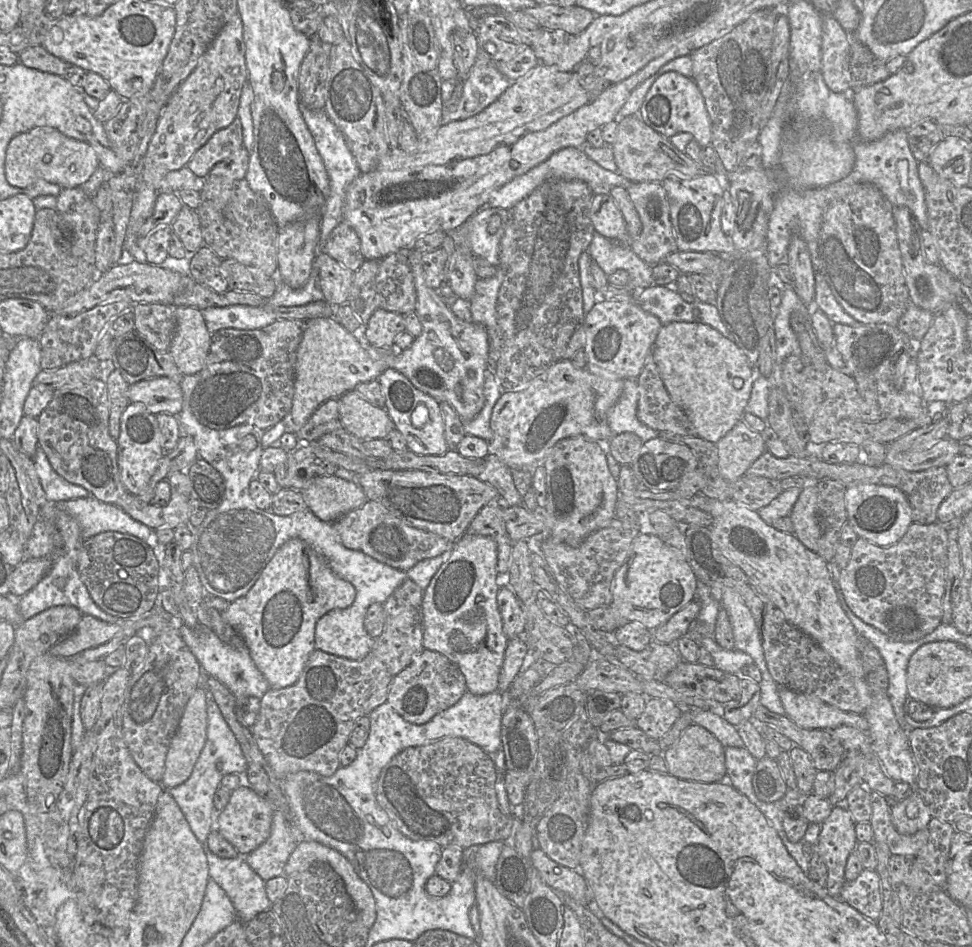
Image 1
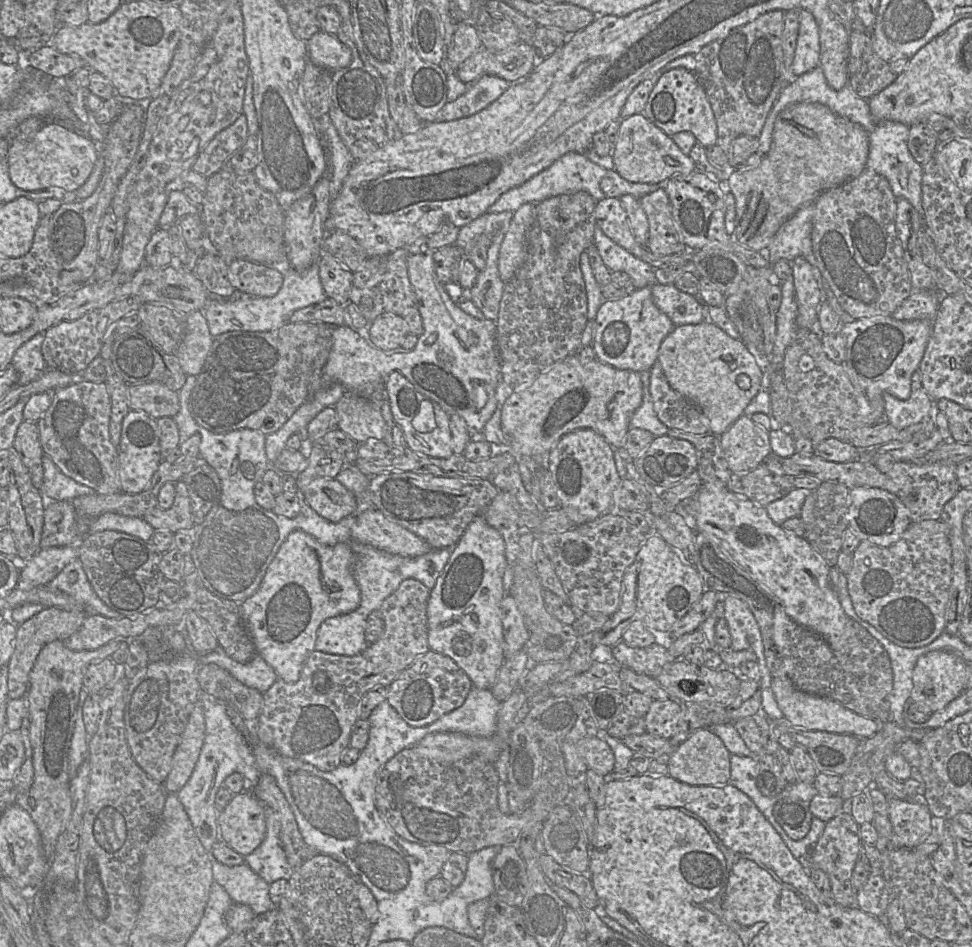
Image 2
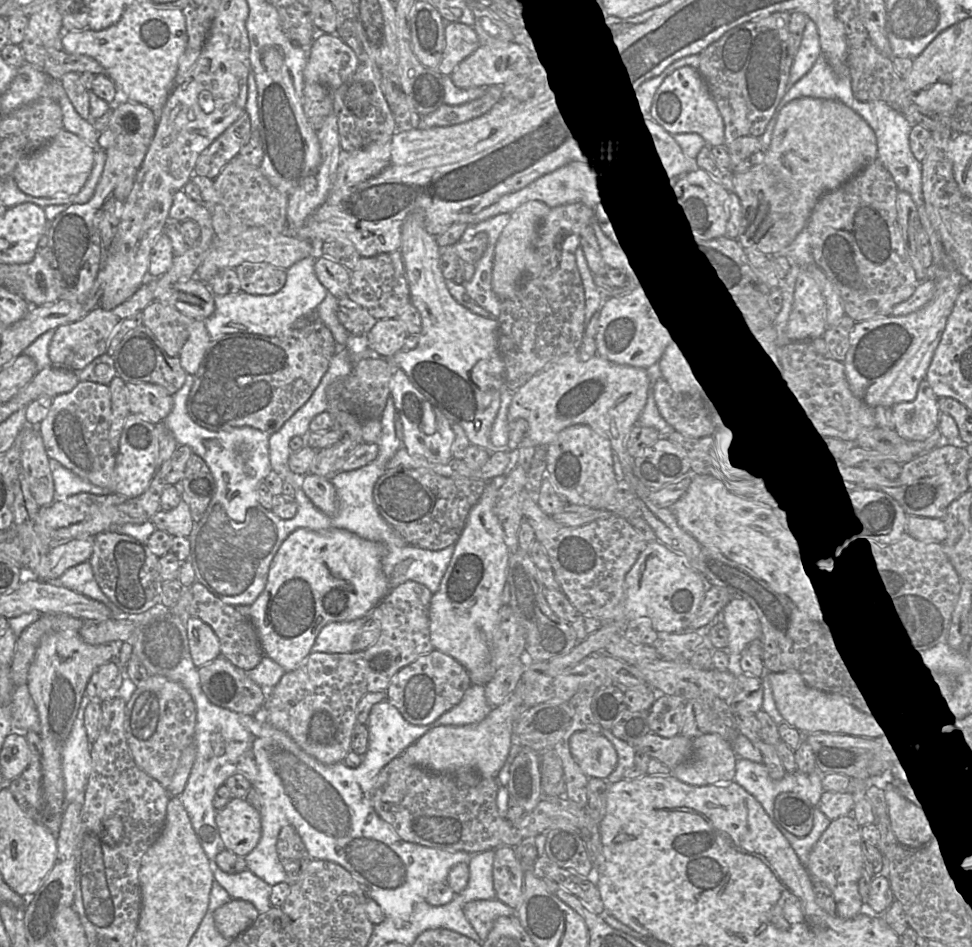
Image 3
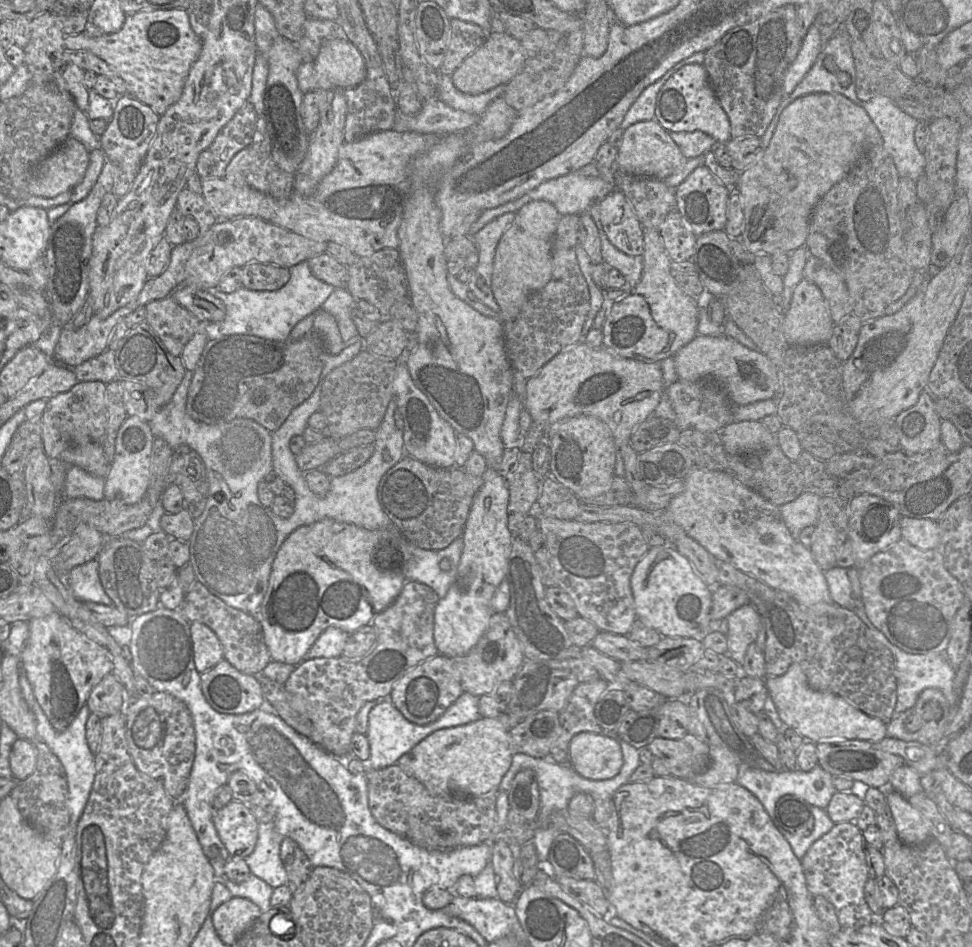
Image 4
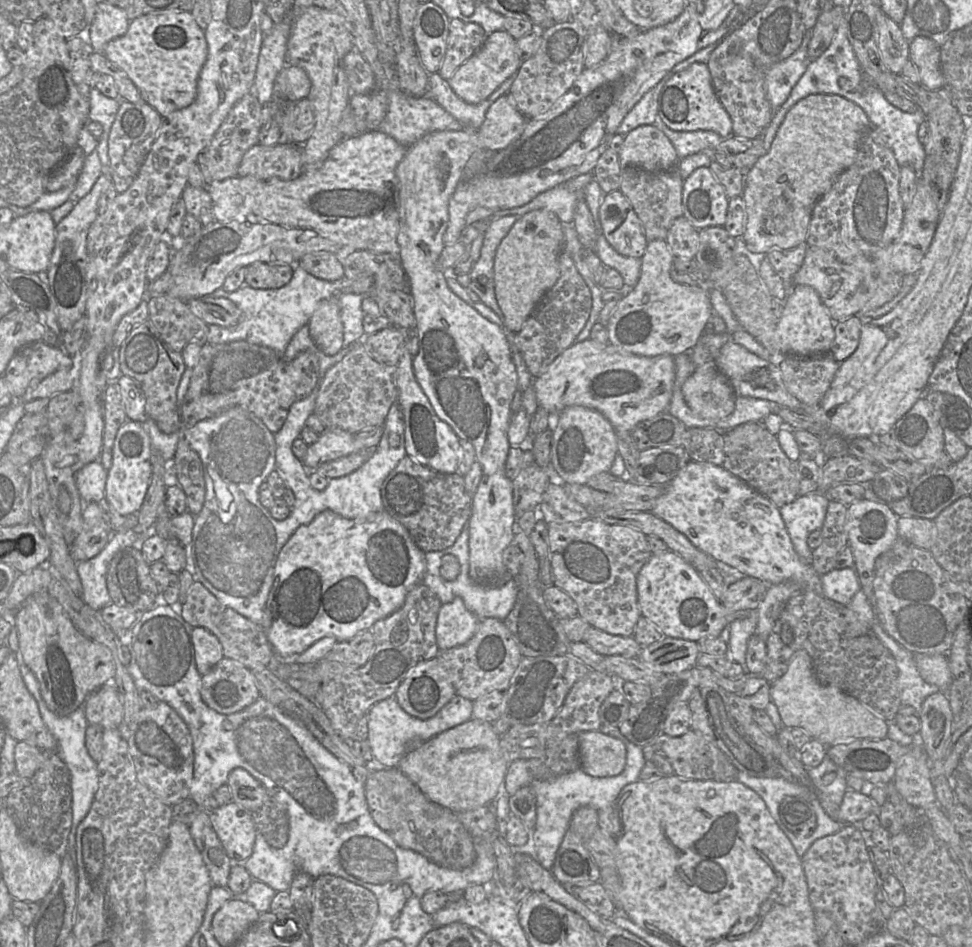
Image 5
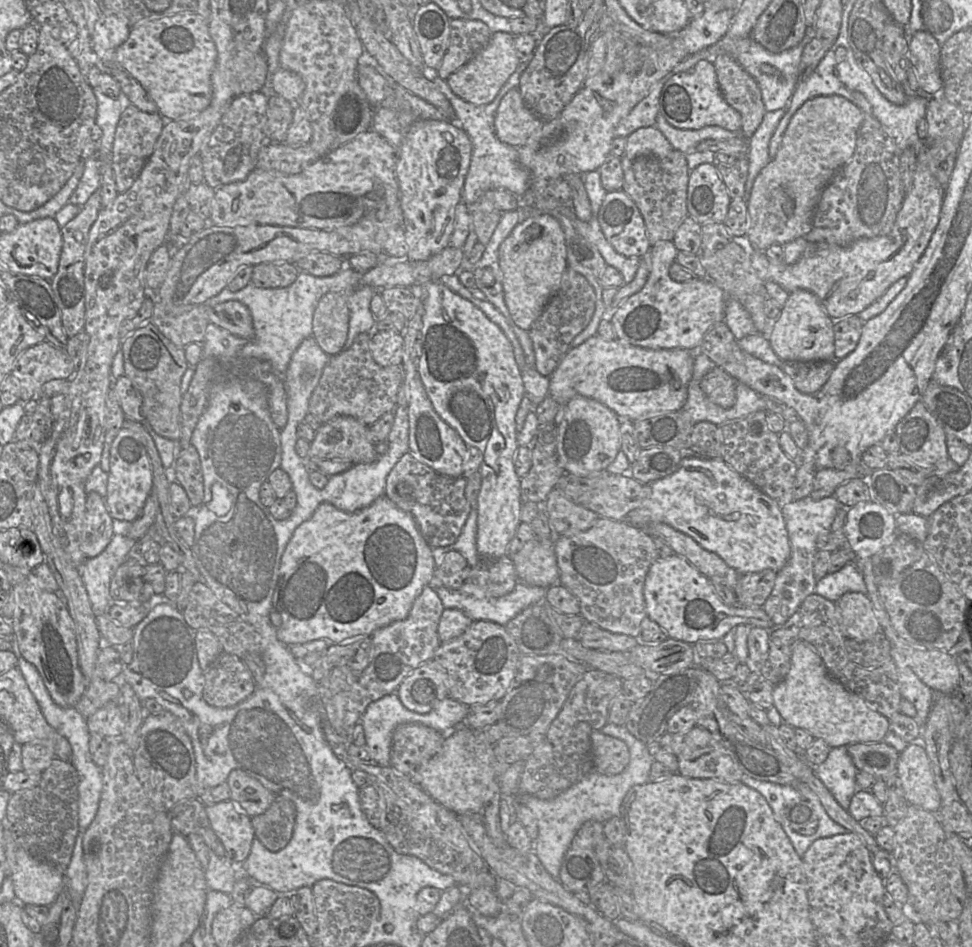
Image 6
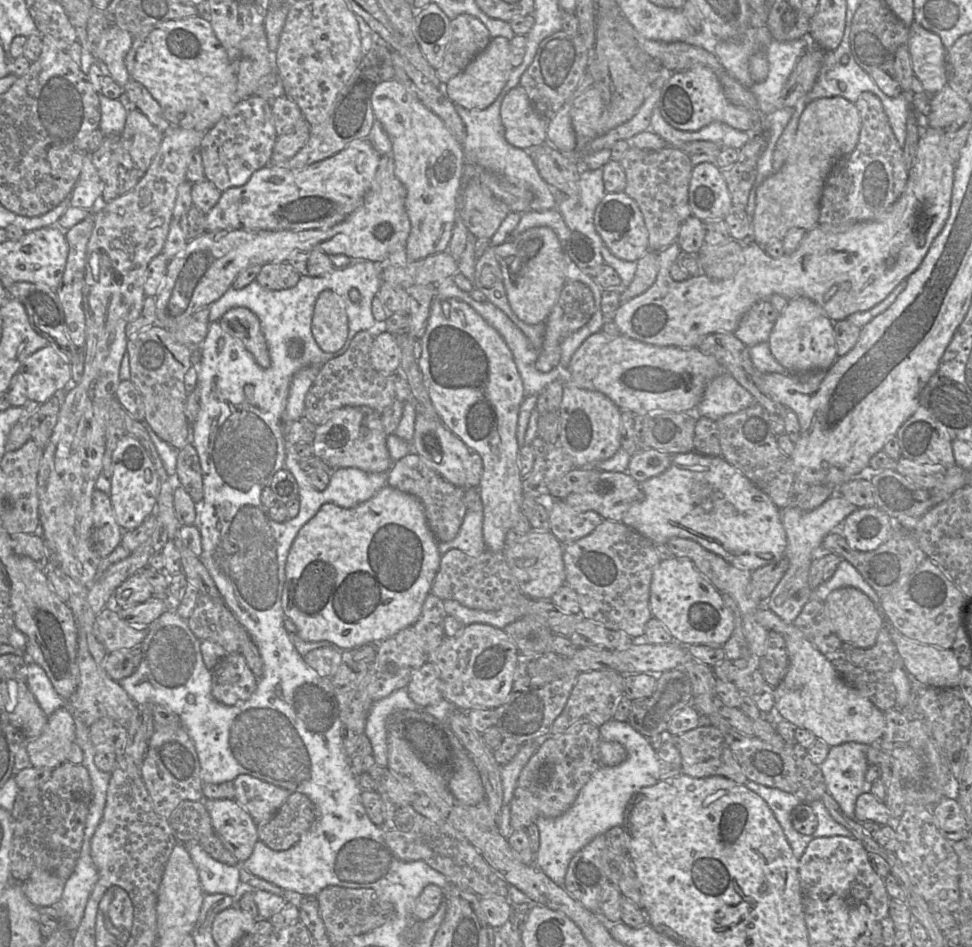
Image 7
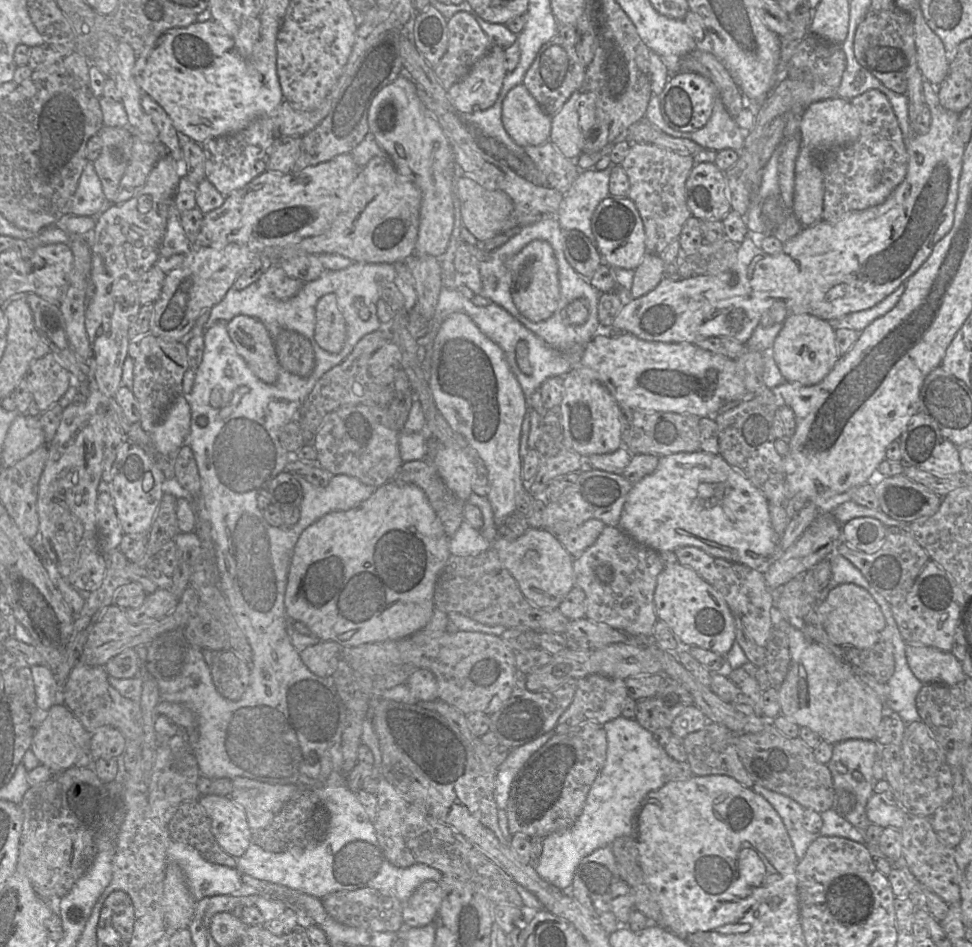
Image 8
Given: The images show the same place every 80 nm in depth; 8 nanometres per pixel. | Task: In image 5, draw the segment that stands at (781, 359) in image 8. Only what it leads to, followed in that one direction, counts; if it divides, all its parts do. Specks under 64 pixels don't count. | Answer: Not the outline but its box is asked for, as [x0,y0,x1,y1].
[775,285,835,356]

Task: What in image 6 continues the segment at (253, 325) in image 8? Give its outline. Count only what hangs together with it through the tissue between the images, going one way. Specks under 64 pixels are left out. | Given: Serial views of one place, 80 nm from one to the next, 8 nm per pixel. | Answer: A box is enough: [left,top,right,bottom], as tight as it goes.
[206,301,254,340]

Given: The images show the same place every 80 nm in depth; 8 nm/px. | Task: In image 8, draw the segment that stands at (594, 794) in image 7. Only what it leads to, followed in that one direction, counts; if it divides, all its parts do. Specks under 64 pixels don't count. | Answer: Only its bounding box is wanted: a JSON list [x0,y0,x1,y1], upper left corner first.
[536,715,673,892]

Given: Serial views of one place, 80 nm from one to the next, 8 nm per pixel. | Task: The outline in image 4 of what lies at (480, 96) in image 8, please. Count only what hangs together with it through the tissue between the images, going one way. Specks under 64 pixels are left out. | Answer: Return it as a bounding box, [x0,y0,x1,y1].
[451,31,526,94]

